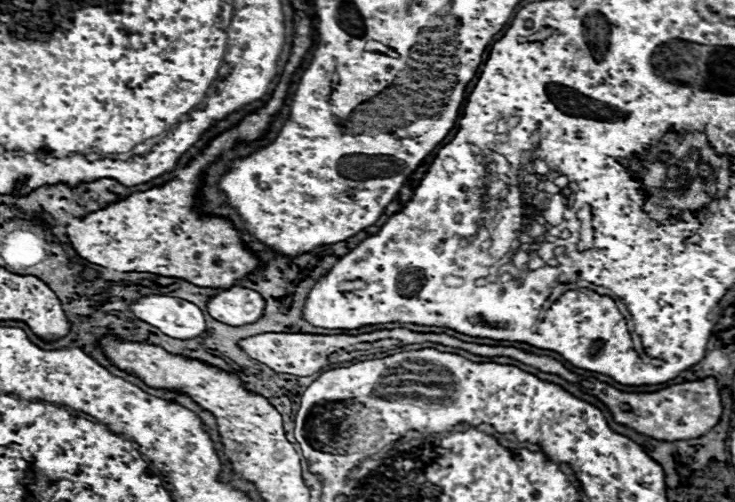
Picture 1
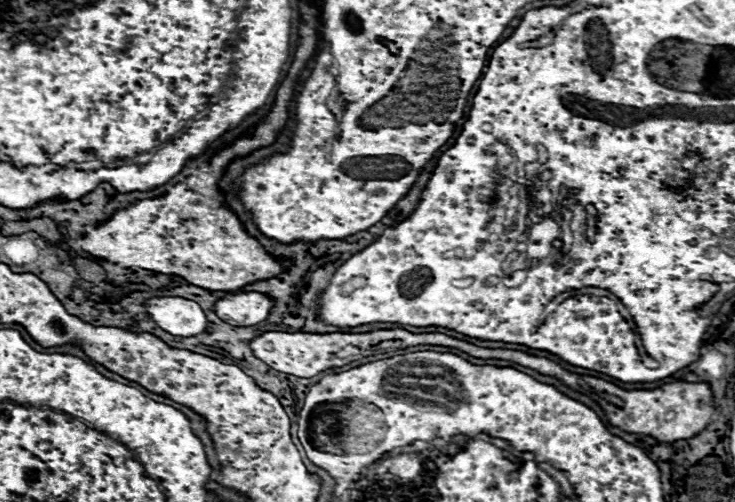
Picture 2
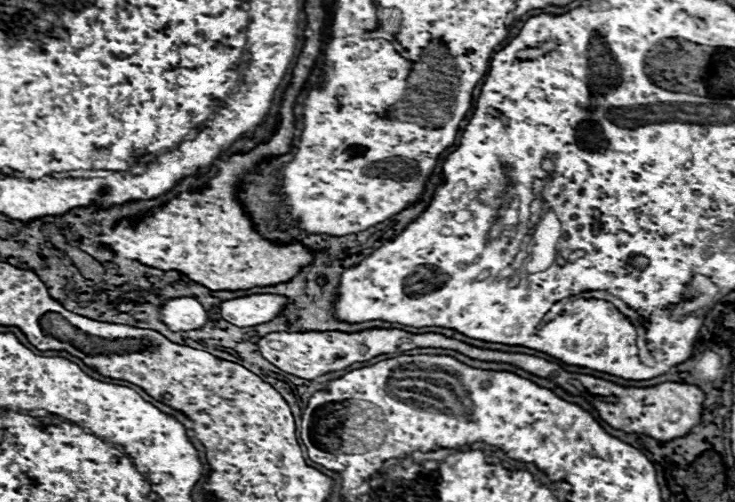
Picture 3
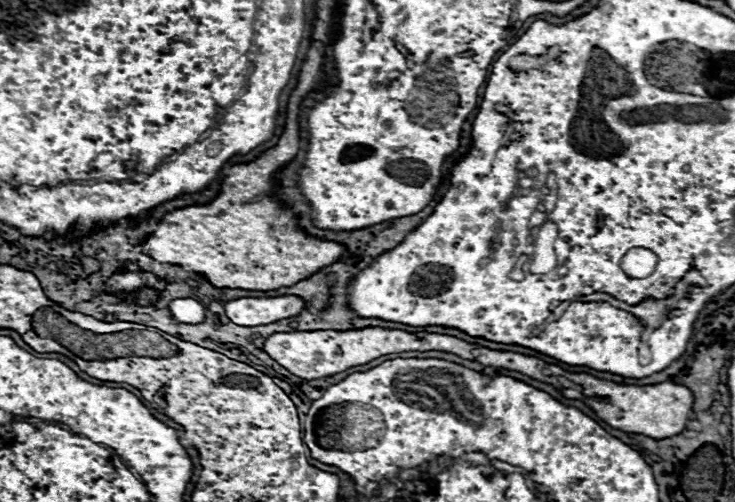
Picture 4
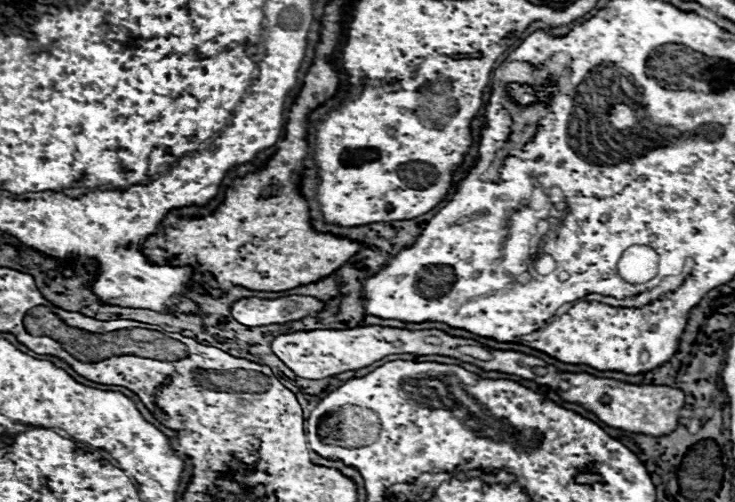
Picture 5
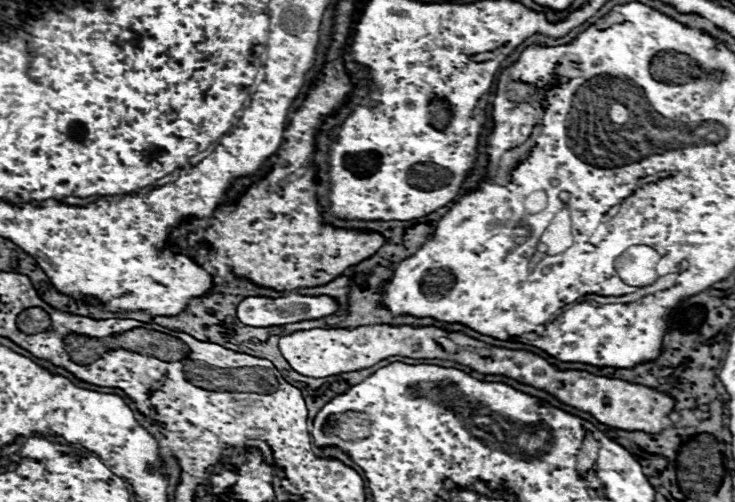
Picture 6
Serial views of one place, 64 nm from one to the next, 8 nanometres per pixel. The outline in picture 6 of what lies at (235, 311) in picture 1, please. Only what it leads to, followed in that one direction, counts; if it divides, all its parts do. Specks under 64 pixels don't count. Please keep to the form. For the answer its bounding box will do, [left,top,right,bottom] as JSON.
[238,292,338,328]

